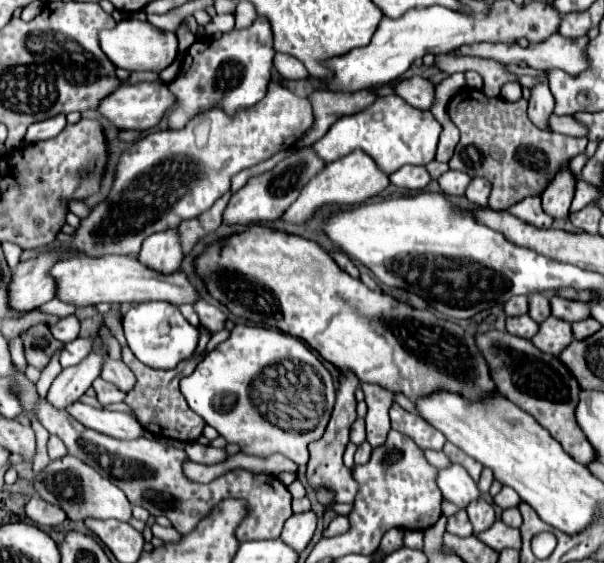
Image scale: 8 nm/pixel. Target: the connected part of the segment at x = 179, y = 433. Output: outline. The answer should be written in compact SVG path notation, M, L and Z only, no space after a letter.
M222 330L222 332L216 332L212 334L210 342L206 344L206 350L194 354L192 358L188 360L182 360L176 368L172 370L156 370L156 368L150 368L150 366L144 366L134 354L132 350L128 350L128 346L122 346L122 362L136 374L136 386L126 394L124 402L130 406L130 410L134 412L136 420L140 422L142 428L146 428L148 432L152 432L154 436L164 436L164 438L172 438L172 440L178 440L178 442L196 442L202 434L204 434L204 426L206 422L194 414L182 392L180 392L180 380L188 374L194 372L196 364L202 362L202 358L206 358L208 352L212 352L220 342L224 342L226 338L230 336L228 330Z

